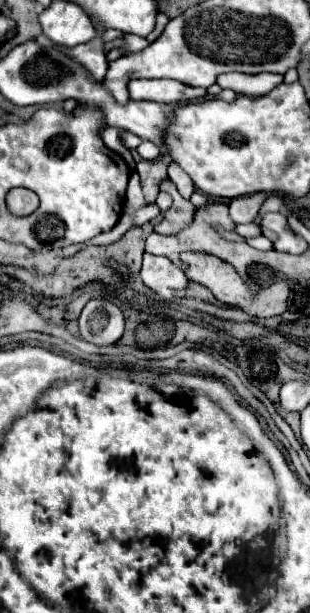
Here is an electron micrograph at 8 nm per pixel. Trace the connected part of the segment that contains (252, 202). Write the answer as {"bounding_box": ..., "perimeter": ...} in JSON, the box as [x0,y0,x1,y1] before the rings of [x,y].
{"bounding_box":[229,193,267,223],"perimeter":[[[255,193],[255,195],[247,195],[247,197],[239,197],[239,199],[233,199],[229,203],[229,213],[231,213],[231,219],[235,223],[251,223],[257,213],[259,213],[259,207],[261,203],[267,199],[267,193]]]}

